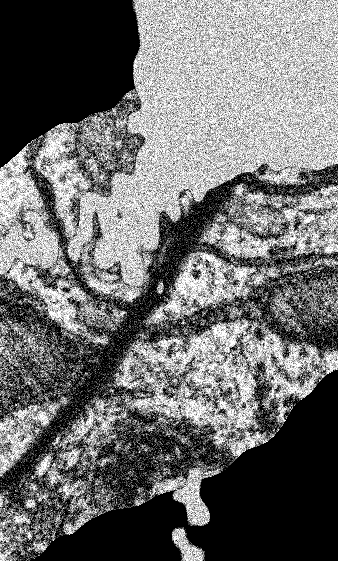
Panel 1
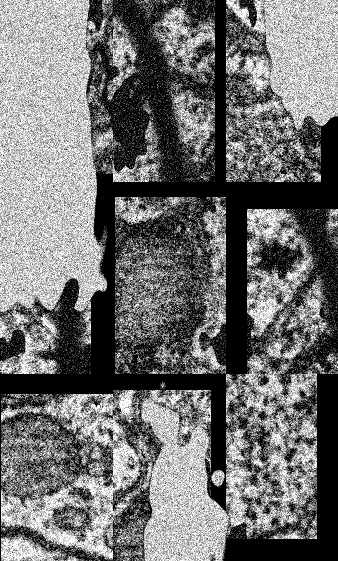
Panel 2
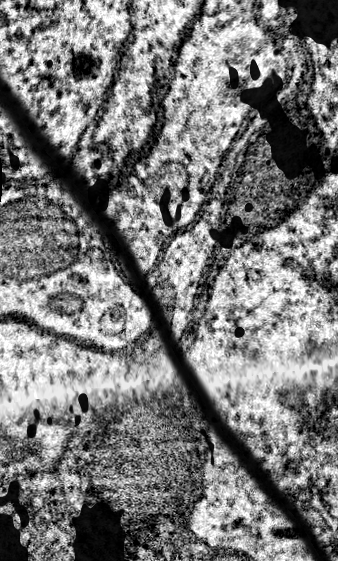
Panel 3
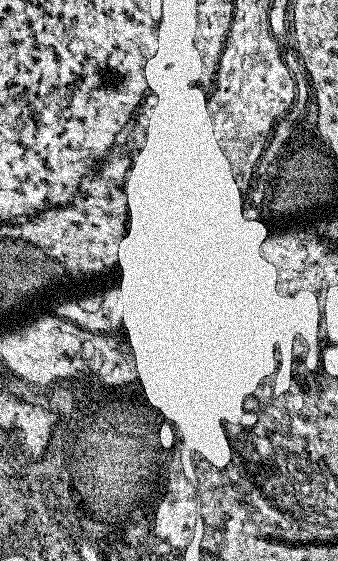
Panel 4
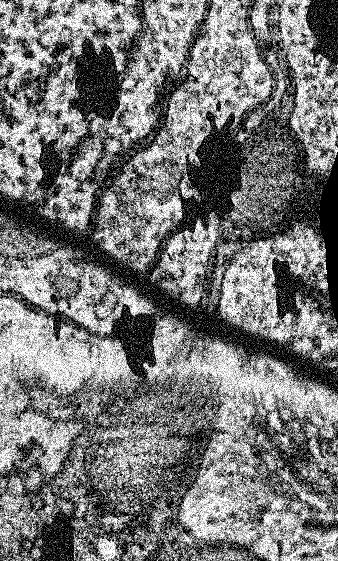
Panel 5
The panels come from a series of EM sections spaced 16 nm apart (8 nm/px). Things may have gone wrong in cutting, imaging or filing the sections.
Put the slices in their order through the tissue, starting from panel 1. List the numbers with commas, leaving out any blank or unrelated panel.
1, 3, 2, 4, 5

